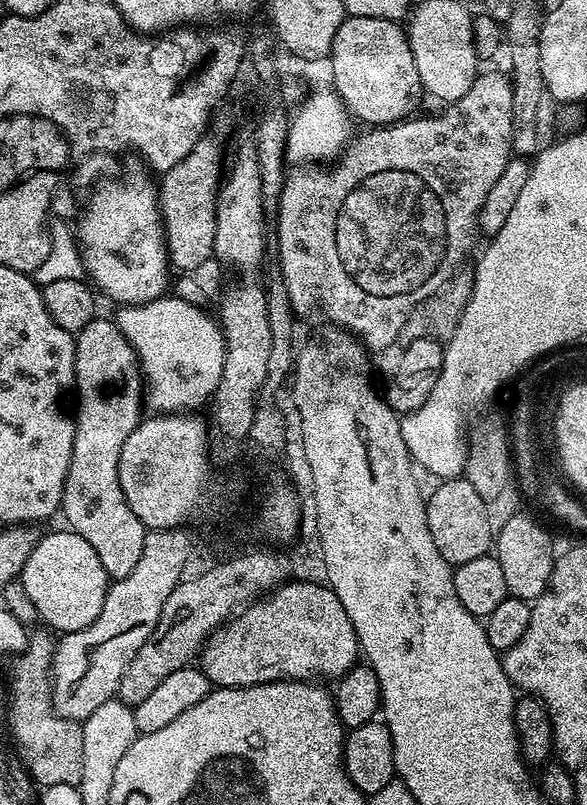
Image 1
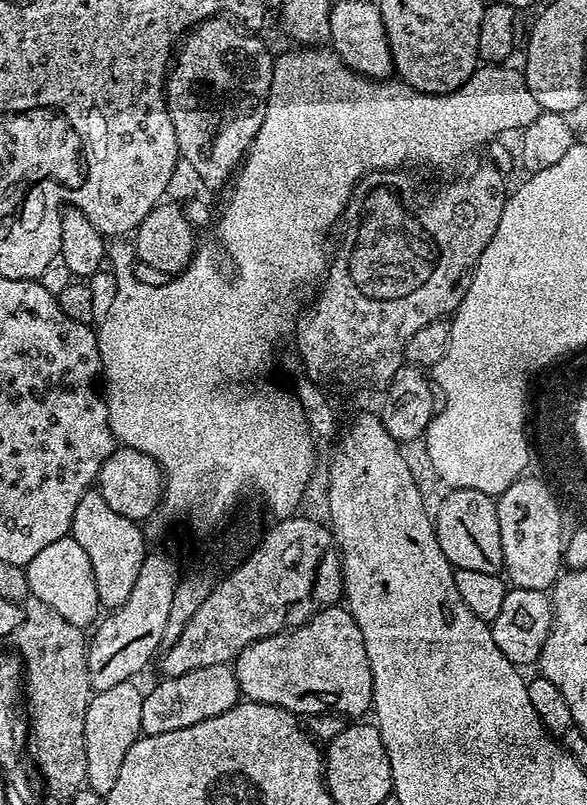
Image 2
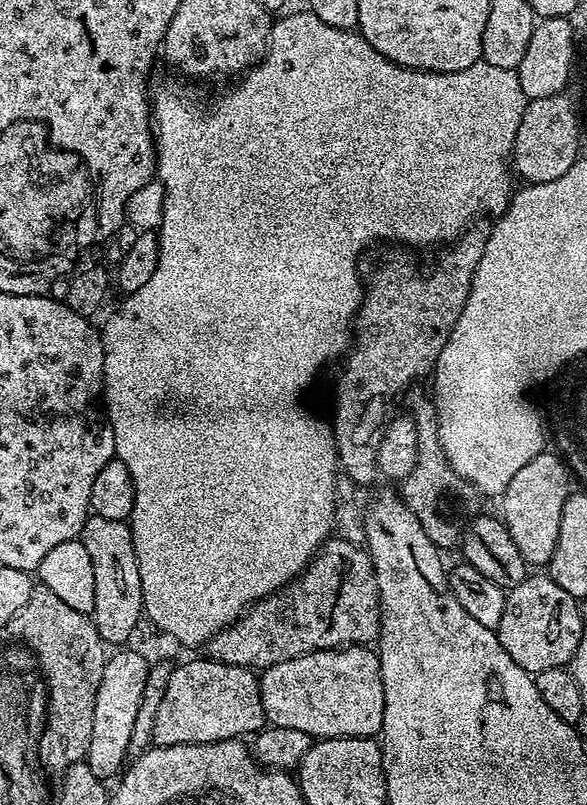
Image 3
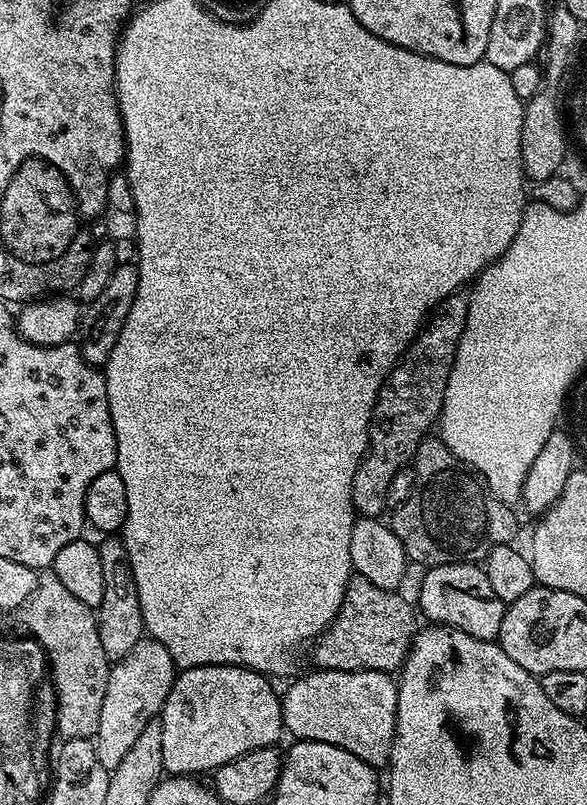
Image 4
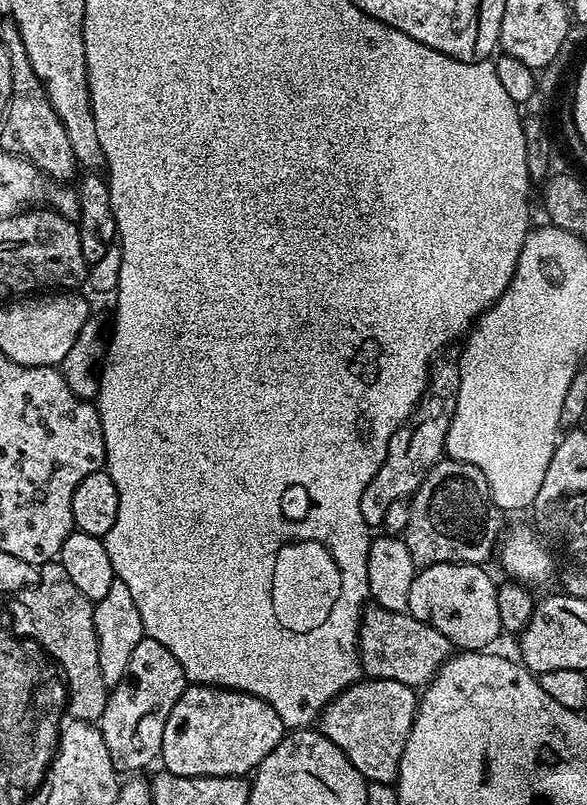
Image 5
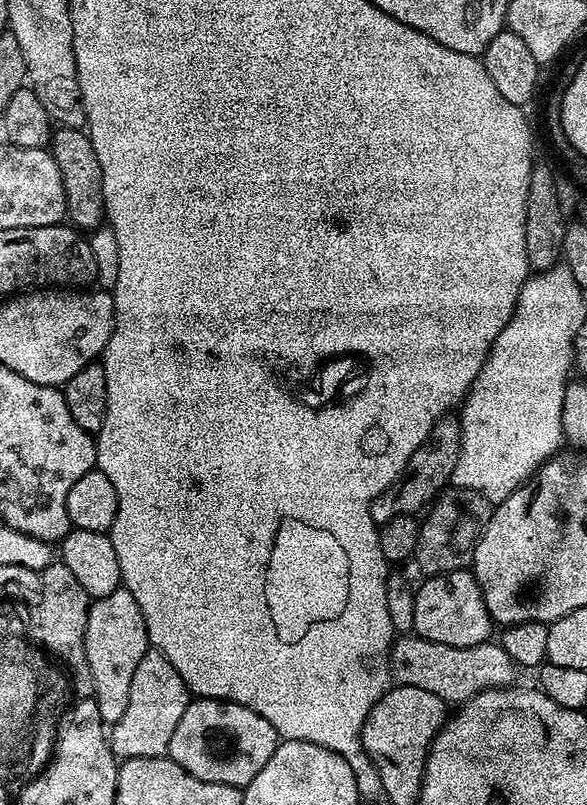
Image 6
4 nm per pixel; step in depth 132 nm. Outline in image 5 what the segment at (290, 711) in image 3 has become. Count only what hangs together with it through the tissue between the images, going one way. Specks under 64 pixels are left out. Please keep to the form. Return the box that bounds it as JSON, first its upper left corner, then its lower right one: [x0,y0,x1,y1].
[318,678,417,785]

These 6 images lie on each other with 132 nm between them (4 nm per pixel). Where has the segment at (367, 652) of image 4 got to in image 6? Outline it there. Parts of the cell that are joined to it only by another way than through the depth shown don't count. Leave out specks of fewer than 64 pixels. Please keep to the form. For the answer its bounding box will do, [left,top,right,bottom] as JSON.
[390,634,518,706]

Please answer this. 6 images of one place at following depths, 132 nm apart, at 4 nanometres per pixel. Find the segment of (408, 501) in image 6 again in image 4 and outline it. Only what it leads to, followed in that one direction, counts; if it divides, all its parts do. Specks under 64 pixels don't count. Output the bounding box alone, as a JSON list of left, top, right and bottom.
[352,294,469,516]

